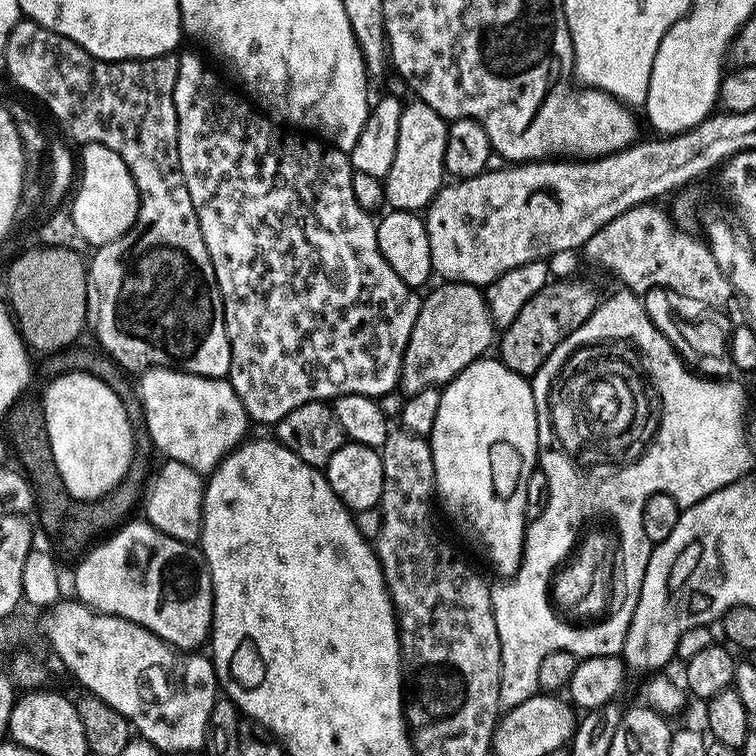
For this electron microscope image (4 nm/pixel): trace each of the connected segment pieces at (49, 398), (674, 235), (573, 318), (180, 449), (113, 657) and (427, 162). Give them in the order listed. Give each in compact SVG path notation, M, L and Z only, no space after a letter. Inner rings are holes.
M65 372L63 376L53 376L44 388L44 425L48 431L48 441L52 447L52 457L61 482L66 486L73 500L98 500L115 490L130 470L135 440L132 437L132 423L126 418L126 410L114 390L98 378L85 372Z
M649 202L647 204L639 204L638 206L634 206L630 210L626 210L622 214L618 214L618 218L614 218L610 222L606 222L606 226L602 226L602 230L598 230L598 234L594 234L591 236L588 241L584 244L584 247L582 249L582 255L585 256L586 259L589 260L592 264L597 264L600 268L605 268L608 272L613 272L614 275L617 276L618 279L621 280L623 287L627 289L629 292L635 292L637 294L643 294L645 292L649 292L652 288L666 288L669 292L675 294L677 297L685 296L688 300L697 300L698 303L704 304L700 306L707 306L709 309L712 310L724 310L727 309L727 304L731 302L731 300L734 300L734 293L732 291L732 284L728 280L728 275L724 273L722 270L722 266L718 266L718 262L714 262L714 254L708 249L707 246L701 246L702 240L700 237L700 240L696 236L691 236L690 233L688 233L688 230L685 230L681 225L677 224L675 219L667 211L664 212L662 209L660 209L661 205L656 202ZM680 244L684 248L688 248L685 250L684 253L680 256L680 269L676 272L676 251L679 250Z
M555 280L544 284L542 290L538 290L538 294L534 294L534 298L530 298L530 302L522 306L518 318L514 318L514 322L510 322L510 326L503 329L498 336L499 360L510 370L525 378L531 378L540 369L542 362L550 358L554 346L558 346L558 342L569 339L572 332L578 330L578 326L582 326L582 322L586 322L586 318L590 318L590 314L594 314L594 310L602 304L602 296L596 293L596 288L590 281Z
M149 368L138 376L138 391L144 404L146 426L155 451L169 460L177 460L190 470L201 474L210 474L220 465L226 456L239 448L249 435L248 411L242 406L238 394L234 394L232 384L227 378L215 380L205 376L195 376L189 372L177 372L175 368Z
M60 598L43 613L45 616L41 618L40 624L44 627L44 636L52 643L52 648L56 651L57 658L68 667L69 674L84 687L83 691L87 693L87 695L102 698L102 702L106 702L106 706L118 710L118 714L122 714L122 718L126 718L132 723L132 727L138 733L139 739L148 740L160 754L166 754L166 752L199 753L204 747L206 722L210 722L210 710L214 710L214 702L218 698L216 668L212 664L211 659L209 659L207 655L201 654L196 650L181 651L179 648L173 648L171 644L166 643L162 638L158 638L150 630L146 630L142 626L138 626L126 618L111 616L105 612L98 612L95 608L89 608L88 605L81 604L79 599L71 599L72 600L66 600L66 598Z
M419 102L411 103L404 104L404 113L396 135L394 162L390 162L390 170L383 177L382 184L389 209L419 213L427 209L428 203L446 183L444 155L449 121L430 110L430 106Z

